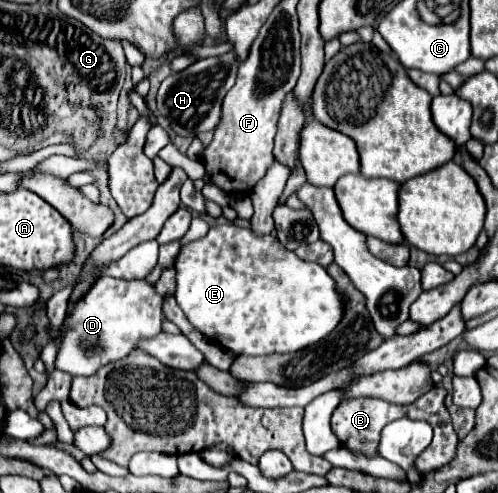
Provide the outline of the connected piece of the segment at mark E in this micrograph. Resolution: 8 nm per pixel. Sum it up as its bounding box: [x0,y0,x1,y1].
[174,223,348,355]

